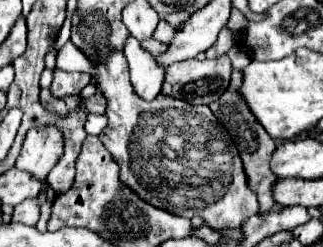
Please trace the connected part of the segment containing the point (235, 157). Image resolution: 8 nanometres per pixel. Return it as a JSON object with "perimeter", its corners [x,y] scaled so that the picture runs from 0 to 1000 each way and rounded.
{"perimeter":[[[207,166],[176,215],[170,271],[189,287],[263,287],[307,344],[331,401],[325,466],[337,482],[307,563],[362,644],[375,733],[437,806],[554,879],[622,879],[659,927],[740,927],[752,887],[802,862],[789,781],[765,757],[740,619],[641,425],[585,425],[517,385],[492,385],[467,417],[430,401],[399,328],[393,239],[362,198],[344,198],[325,255],[294,255]]]}

